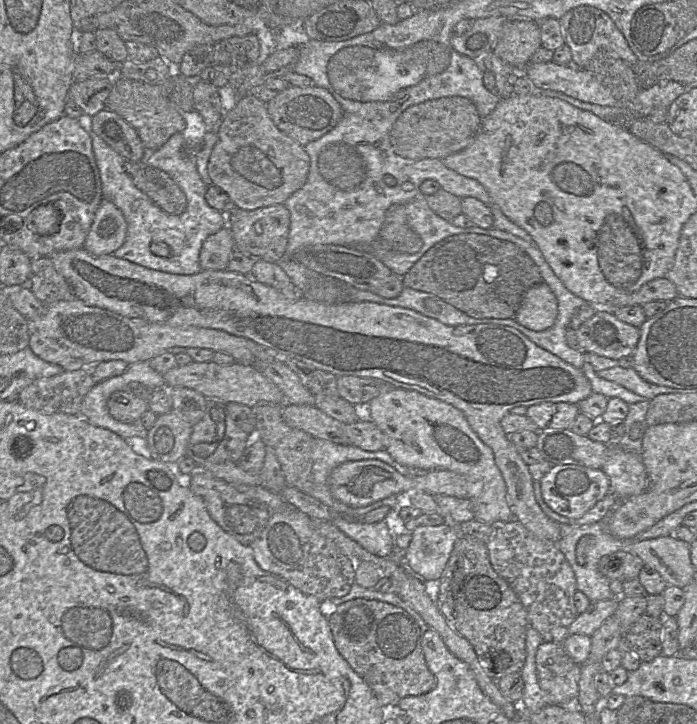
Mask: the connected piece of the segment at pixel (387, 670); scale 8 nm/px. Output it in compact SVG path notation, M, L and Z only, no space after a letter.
M356 598L330 611L329 626L335 647L350 667L368 684L382 706L396 705L408 696L428 693L436 687L436 679L428 669L423 654L423 633L415 619L400 607L389 603Z

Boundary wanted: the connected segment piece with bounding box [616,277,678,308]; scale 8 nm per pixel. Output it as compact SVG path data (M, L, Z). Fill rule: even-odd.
M657 278L645 283L639 290L617 298L616 308L644 305L652 301L669 302L678 296L676 286L668 278Z

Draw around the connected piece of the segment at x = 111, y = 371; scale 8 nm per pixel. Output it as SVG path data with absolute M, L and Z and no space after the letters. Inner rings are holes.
M122 360L99 362L76 371L63 371L61 374L35 380L24 388L17 401L30 408L43 413L65 413L79 415L81 404L86 394L93 386L106 379L123 374L129 365Z

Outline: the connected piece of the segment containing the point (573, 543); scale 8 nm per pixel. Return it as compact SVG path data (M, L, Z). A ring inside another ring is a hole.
M606 517L588 525L560 524L560 538L557 546L573 569L577 590L584 593L590 601L607 600L615 597L609 588L610 580L598 570L598 562L603 556L620 551L623 540L615 538L608 532Z

